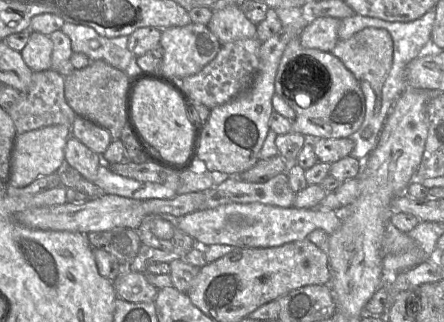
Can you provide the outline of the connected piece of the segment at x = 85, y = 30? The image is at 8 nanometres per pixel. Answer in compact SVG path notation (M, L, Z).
M64 22L61 29L71 41L73 53L83 53L90 61L103 60L116 69L125 71L133 57L129 51L128 36L106 38L94 29Z

